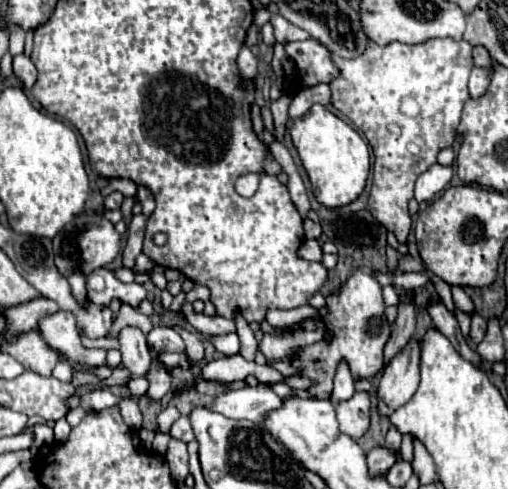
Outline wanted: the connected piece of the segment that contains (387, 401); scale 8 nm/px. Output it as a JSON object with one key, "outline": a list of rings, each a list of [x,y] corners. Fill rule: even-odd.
{"outline":[[[410,339],[402,351],[384,367],[378,385],[378,411],[392,415],[398,407],[406,405],[416,393],[420,383],[420,343]]]}

